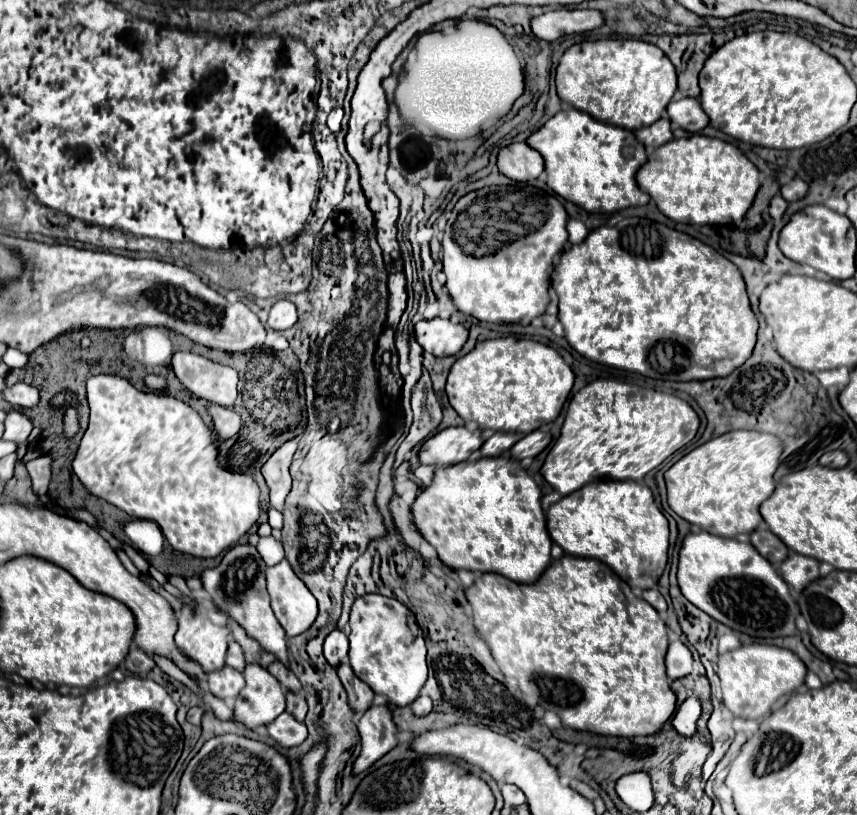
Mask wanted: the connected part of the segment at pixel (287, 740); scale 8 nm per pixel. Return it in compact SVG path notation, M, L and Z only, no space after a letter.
M282 712L272 724L266 724L266 730L280 746L286 748L298 746L306 740L306 726L288 712Z

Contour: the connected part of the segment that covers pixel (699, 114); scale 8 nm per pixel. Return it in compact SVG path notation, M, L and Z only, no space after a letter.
M680 98L672 100L668 104L668 116L674 124L682 126L688 132L700 132L708 126L708 116L702 110L702 104L698 98Z

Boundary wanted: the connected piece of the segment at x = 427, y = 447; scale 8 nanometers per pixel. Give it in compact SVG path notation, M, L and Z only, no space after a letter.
M466 426L440 430L436 436L422 444L420 462L434 466L452 466L464 462L484 444L482 430L470 430Z

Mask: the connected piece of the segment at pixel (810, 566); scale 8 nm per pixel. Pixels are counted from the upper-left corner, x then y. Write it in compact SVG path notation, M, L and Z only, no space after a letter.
M792 552L780 566L782 578L790 584L792 590L802 592L812 580L820 576L820 562L812 560L808 556L800 556Z

